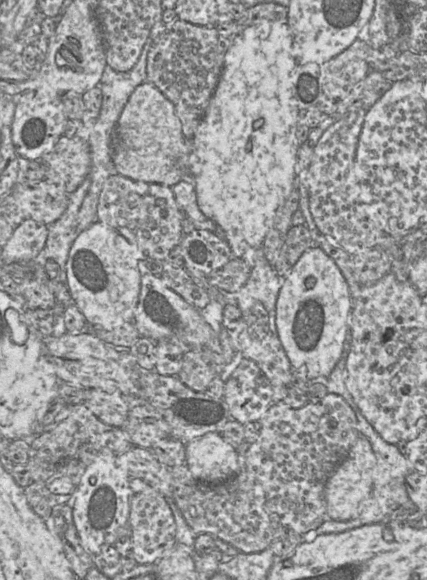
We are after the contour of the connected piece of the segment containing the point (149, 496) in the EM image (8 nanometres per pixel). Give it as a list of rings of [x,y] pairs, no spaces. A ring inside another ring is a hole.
[[[139,478],[130,483],[130,527],[132,553],[137,564],[155,564],[176,546],[176,525],[167,499],[152,486]]]

